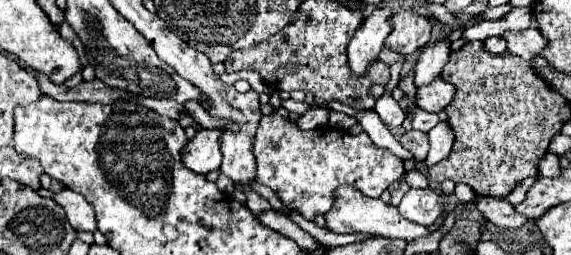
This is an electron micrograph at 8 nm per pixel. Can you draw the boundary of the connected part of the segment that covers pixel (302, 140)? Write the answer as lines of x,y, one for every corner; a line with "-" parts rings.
277,112
261,118
253,142
253,156
257,160
257,182
275,190
287,206
295,206
307,220
315,220
317,214
331,210
333,192
339,184
353,184
365,196
379,198
389,184
405,174
403,160
391,150
377,148
365,132
353,136
347,130
331,126
303,132
295,122

